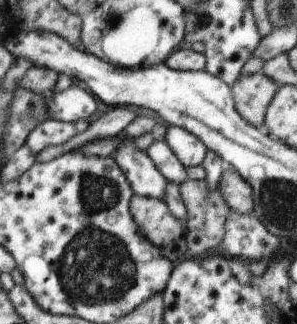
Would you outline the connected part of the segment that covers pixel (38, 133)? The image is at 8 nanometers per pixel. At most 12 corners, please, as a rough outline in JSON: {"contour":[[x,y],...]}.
{"contour":[[46,120],[25,143],[37,156],[84,133],[91,122]]}

